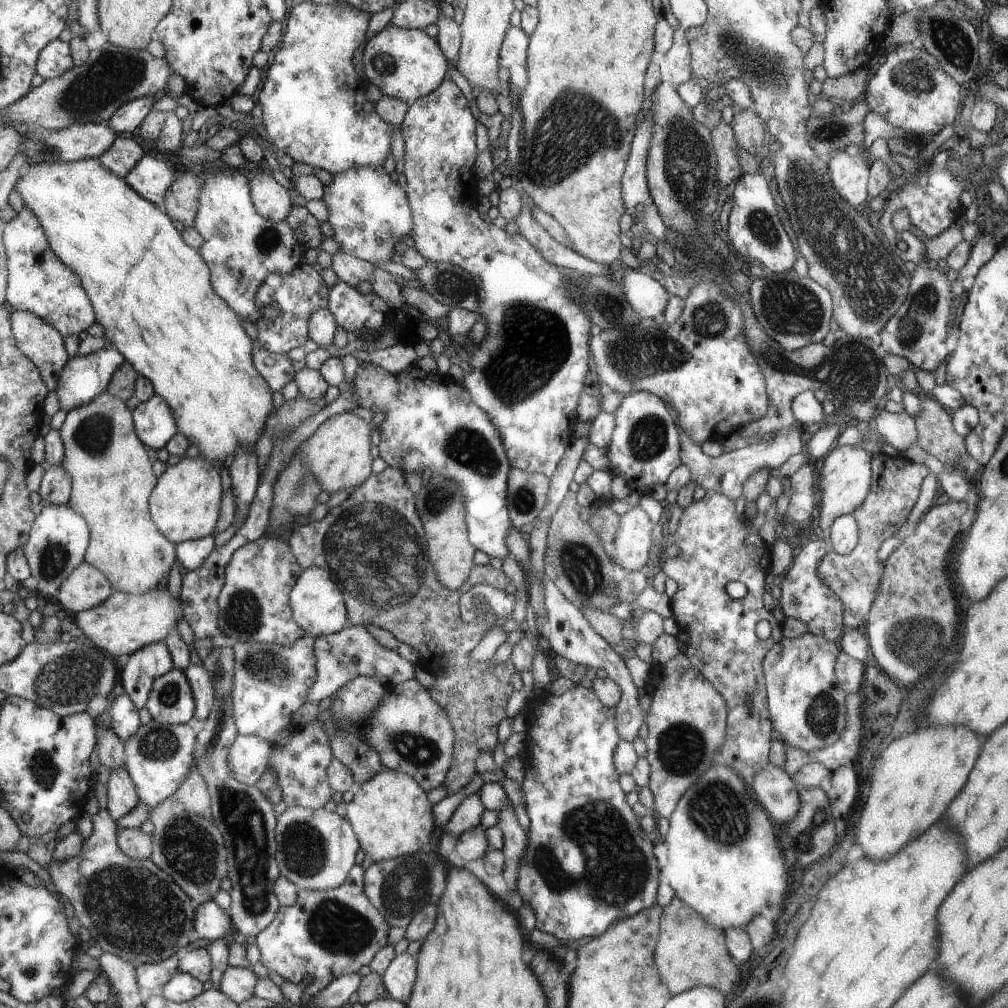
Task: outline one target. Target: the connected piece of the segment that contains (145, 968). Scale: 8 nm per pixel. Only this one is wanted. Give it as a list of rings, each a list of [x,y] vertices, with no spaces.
[[[197,938],[165,961],[139,965],[136,967],[136,975],[140,987],[147,994],[159,992],[180,971],[180,960],[186,954],[197,947],[210,947],[211,943],[207,938]]]

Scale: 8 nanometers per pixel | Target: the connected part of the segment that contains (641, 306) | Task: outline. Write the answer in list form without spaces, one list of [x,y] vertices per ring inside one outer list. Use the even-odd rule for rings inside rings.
[[[629,270],[618,282],[624,286],[627,302],[640,316],[650,319],[663,316],[669,294],[658,280],[643,272]]]

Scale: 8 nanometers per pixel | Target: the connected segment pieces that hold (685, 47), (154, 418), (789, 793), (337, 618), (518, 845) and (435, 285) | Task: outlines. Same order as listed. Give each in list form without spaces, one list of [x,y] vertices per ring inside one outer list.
[[[677,28],[673,31],[672,43],[665,53],[664,68],[661,69],[662,80],[667,80],[673,86],[678,86],[690,78],[690,47],[686,41],[684,30]]]
[[[155,393],[147,402],[140,402],[134,410],[138,435],[149,448],[161,450],[179,433],[178,422],[170,404]]]
[[[765,766],[750,782],[757,802],[777,826],[789,823],[799,810],[799,789],[784,770]]]
[[[318,566],[306,568],[291,591],[290,601],[295,620],[310,636],[317,638],[323,635],[332,635],[350,625],[348,604],[342,587],[324,568]]]
[[[505,802],[505,807],[497,811],[498,821],[497,826],[502,832],[503,846],[501,852],[504,856],[504,865],[502,866],[501,876],[505,881],[506,888],[509,891],[516,890],[516,880],[518,875],[518,866],[520,859],[524,855],[527,837],[525,829],[521,828],[513,806],[510,802]]]
[[[427,263],[412,271],[431,298],[449,308],[459,307],[478,312],[478,298],[472,276],[460,266],[449,263]]]

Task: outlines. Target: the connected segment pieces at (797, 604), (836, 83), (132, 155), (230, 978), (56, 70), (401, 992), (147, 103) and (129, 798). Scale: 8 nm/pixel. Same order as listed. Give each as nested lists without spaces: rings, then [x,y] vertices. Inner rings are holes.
[[[816,538],[814,541],[809,540],[798,548],[798,551],[792,556],[790,567],[777,580],[781,593],[778,605],[785,617],[799,619],[805,623],[809,633],[821,635],[833,642],[837,641],[839,634],[843,632],[843,607],[842,599],[818,577],[819,561],[826,555],[828,555],[827,547],[822,538]]]
[[[868,66],[859,67],[836,77],[825,77],[821,90],[821,96],[824,98],[838,98],[847,105],[851,100],[855,100],[859,94],[865,90],[867,82]]]
[[[119,136],[112,142],[111,148],[98,159],[105,168],[125,179],[145,155],[143,148],[133,140],[133,136],[131,138]]]
[[[229,967],[223,975],[219,988],[236,1003],[241,1004],[256,994],[259,976],[251,967]]]
[[[63,39],[51,41],[42,50],[38,60],[38,73],[46,80],[62,77],[74,68],[74,54],[70,43]]]
[[[403,952],[396,956],[384,974],[390,996],[407,1004],[417,980],[418,953]]]
[[[141,97],[129,101],[103,124],[109,125],[111,129],[119,134],[125,134],[125,132],[135,134],[139,131],[146,116],[153,110],[153,103],[157,99],[158,97]]]
[[[127,768],[111,772],[107,782],[107,808],[118,822],[140,803],[136,784]]]

